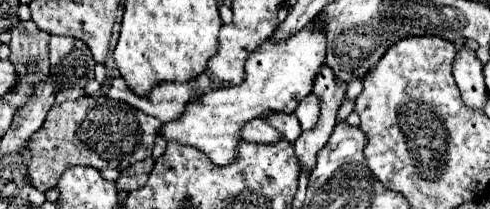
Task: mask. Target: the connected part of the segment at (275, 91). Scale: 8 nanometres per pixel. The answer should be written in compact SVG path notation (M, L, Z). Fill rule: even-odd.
M313 18L297 34L275 42L267 38L259 50L255 50L245 62L247 78L239 86L217 88L205 92L195 106L169 124L163 124L159 134L165 140L187 142L209 156L215 166L229 166L239 158L237 144L241 142L241 128L255 118L265 118L271 112L291 114L297 104L313 90L313 80L319 68L325 64L325 22Z

